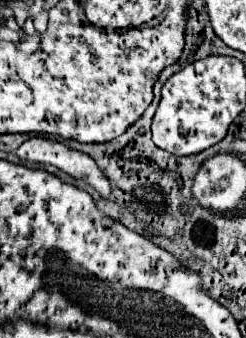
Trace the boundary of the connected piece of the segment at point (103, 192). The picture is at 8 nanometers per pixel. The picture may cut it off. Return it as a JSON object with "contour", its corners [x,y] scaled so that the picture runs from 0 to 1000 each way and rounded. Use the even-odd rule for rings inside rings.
{"contour":[[[122,408],[65,444],[81,473],[138,485],[211,485],[268,509],[293,527],[325,527],[366,544],[415,586],[447,580],[447,538],[407,509],[390,479],[317,444],[276,438],[268,426],[211,408]]]}

